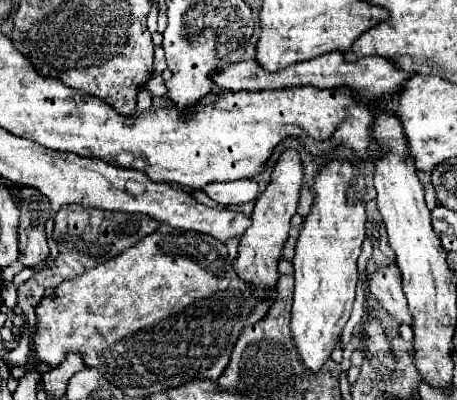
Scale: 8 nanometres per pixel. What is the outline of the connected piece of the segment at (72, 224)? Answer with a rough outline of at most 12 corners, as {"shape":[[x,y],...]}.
{"shape":[[62,207],[58,259],[18,285],[32,335],[48,287],[106,263],[160,227],[142,213]]}

